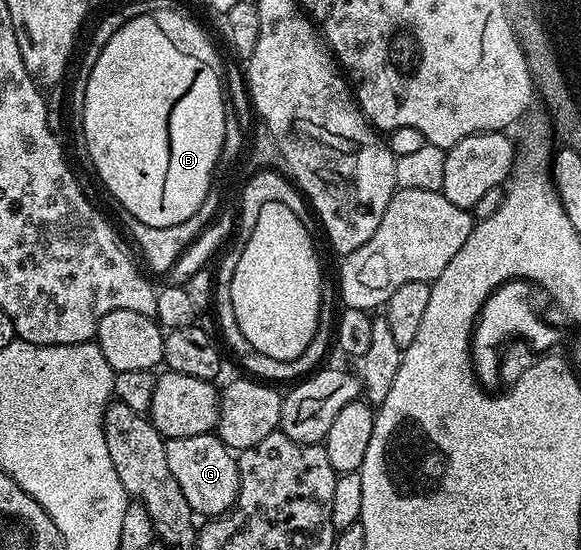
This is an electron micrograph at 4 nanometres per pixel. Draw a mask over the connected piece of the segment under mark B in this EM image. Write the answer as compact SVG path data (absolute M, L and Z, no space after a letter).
M127 17L116 36L112 36L112 40L104 44L92 72L85 75L84 81L86 91L82 94L82 138L86 141L86 154L90 157L99 180L106 185L107 192L119 202L122 210L132 212L136 220L144 220L144 224L152 224L152 228L168 228L172 224L180 224L180 220L188 220L188 216L192 216L192 212L196 212L196 208L203 204L205 194L212 187L210 178L215 177L214 166L224 144L228 98L226 94L218 93L218 86L224 82L224 78L214 78L214 74L210 74L206 66L198 66L198 62L194 62L194 58L186 58L186 54L178 54L178 50L174 50L174 46L170 46L170 42L162 38L162 30L158 30L154 22L133 22Z

